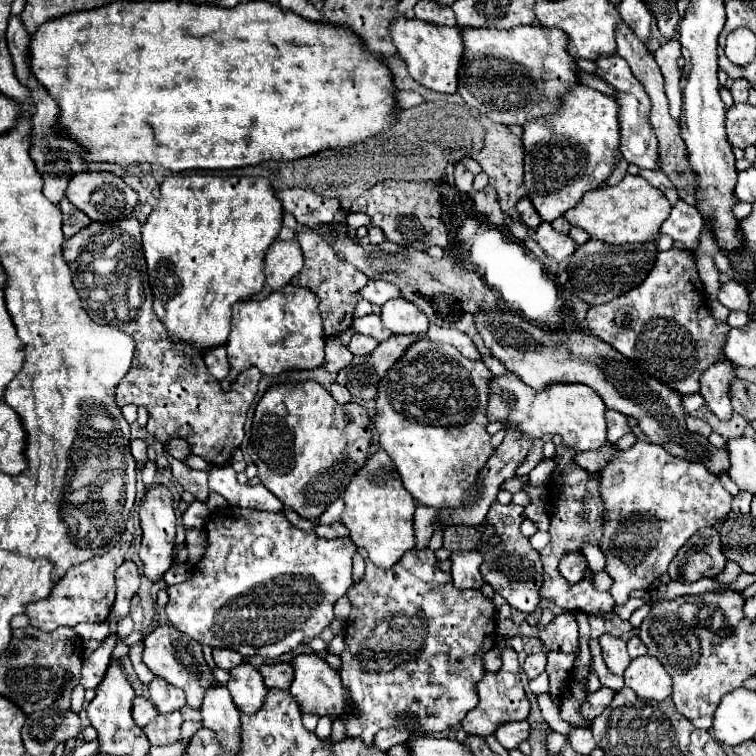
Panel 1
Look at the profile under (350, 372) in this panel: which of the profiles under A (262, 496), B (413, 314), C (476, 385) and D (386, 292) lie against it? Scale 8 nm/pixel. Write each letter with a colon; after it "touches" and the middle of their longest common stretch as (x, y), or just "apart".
A: apart
B: touches (405, 334)
C: touches (392, 365)
D: apart

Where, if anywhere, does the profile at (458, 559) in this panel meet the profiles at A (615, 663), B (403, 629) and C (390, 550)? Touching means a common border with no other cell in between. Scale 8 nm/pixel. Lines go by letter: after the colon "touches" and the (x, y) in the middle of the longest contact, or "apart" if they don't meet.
A: apart
B: touches (457, 587)
C: apart

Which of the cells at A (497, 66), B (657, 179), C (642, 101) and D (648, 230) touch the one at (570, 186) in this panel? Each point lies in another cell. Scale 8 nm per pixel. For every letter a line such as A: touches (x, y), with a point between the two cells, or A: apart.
A: touches (556, 108)
B: apart
C: touches (618, 126)
D: touches (580, 199)

